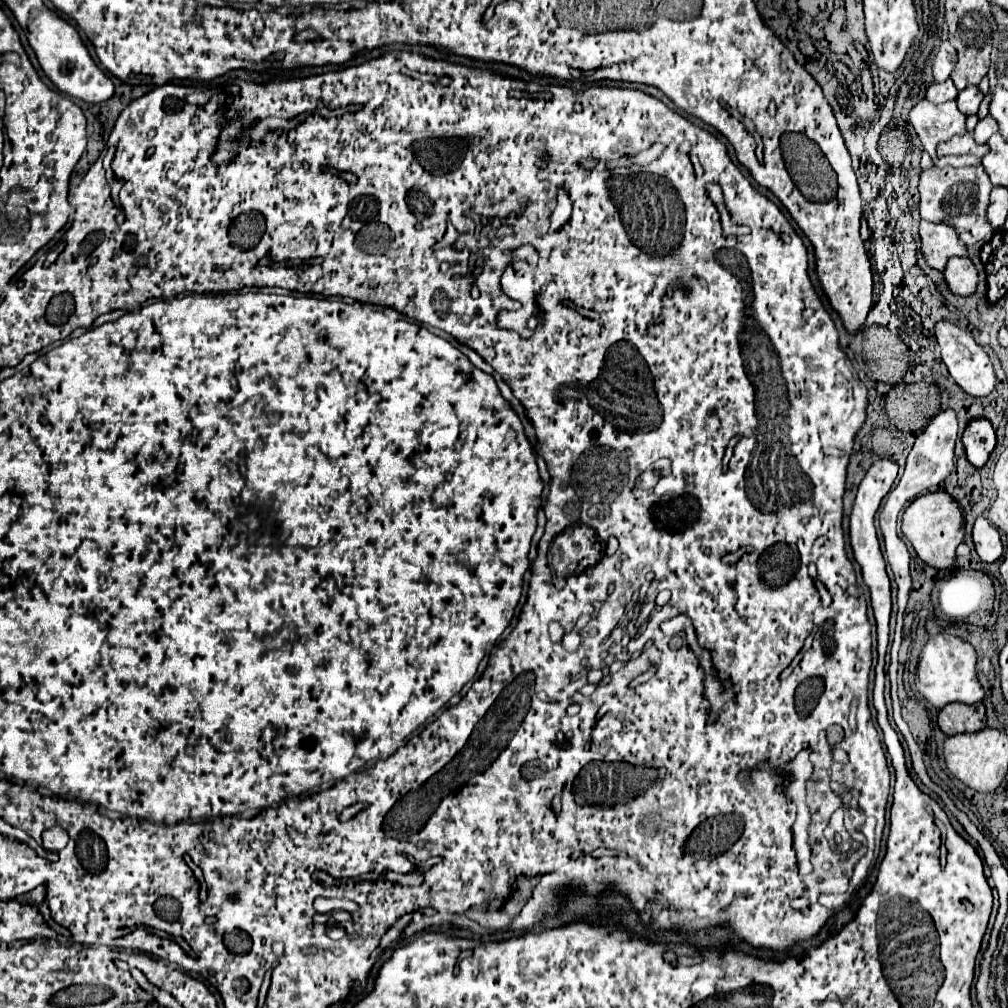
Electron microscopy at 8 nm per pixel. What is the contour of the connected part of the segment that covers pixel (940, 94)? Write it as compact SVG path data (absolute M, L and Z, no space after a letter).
M951 78L947 82L931 84L925 94L925 98L933 104L943 104L947 100L955 100L955 96L957 96L957 88L955 88L955 84L951 84Z

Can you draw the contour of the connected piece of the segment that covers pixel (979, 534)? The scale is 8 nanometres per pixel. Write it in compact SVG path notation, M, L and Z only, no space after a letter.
M983 516L973 524L973 546L983 562L995 562L1003 554L1003 544L997 528Z

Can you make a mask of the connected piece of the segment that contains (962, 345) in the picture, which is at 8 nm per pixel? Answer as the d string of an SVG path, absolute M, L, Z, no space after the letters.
M947 320L937 322L933 334L935 334L937 346L941 350L941 360L945 362L945 366L947 366L947 370L949 370L949 374L955 382L970 395L976 395L976 397L988 396L996 383L996 375L989 352L973 340L971 332L963 330L961 326L957 326L953 322L947 322Z

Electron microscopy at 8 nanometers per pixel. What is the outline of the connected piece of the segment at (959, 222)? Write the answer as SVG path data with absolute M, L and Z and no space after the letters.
M967 166L967 168L927 168L919 178L919 194L921 194L921 218L937 224L947 224L955 228L959 240L965 246L973 246L977 242L989 242L993 238L991 228L987 226L985 210L991 194L991 182L983 172L983 166Z

